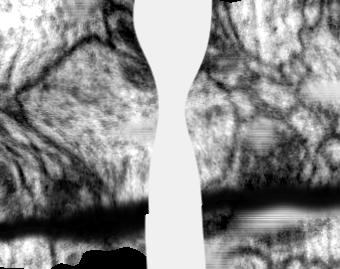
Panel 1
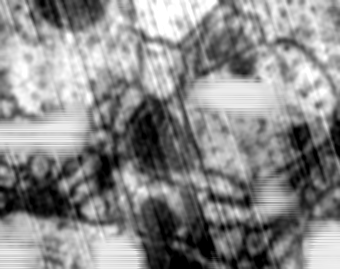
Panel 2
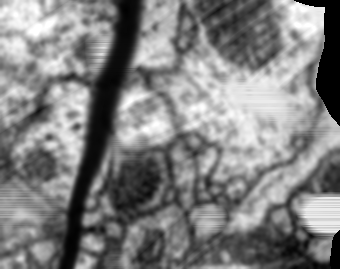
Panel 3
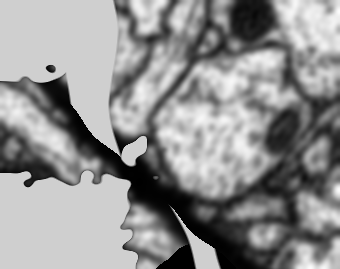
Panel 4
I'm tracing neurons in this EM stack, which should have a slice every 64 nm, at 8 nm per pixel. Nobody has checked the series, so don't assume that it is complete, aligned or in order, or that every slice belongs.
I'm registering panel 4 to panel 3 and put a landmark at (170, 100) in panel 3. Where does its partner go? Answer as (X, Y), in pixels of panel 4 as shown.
(121, 68)

